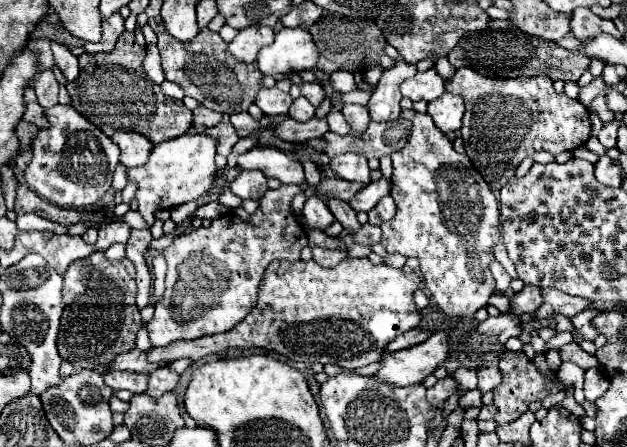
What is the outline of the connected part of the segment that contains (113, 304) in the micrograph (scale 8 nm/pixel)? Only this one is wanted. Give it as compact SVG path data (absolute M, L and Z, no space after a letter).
M100 252L92 254L92 258L82 258L80 262L72 262L72 266L64 274L64 304L66 310L62 314L58 350L60 356L72 362L78 368L92 368L96 364L108 364L116 354L128 352L134 348L136 332L142 328L142 318L136 308L136 268L128 258L122 260L106 260Z

